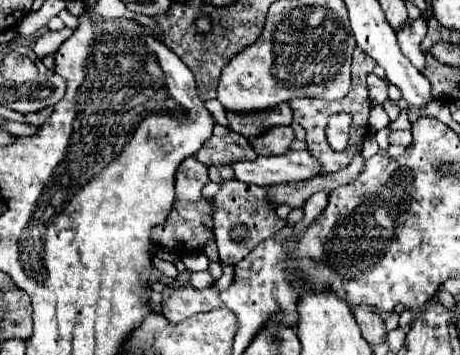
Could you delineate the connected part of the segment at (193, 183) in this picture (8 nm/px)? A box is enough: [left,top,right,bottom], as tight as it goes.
[152,157,214,255]

